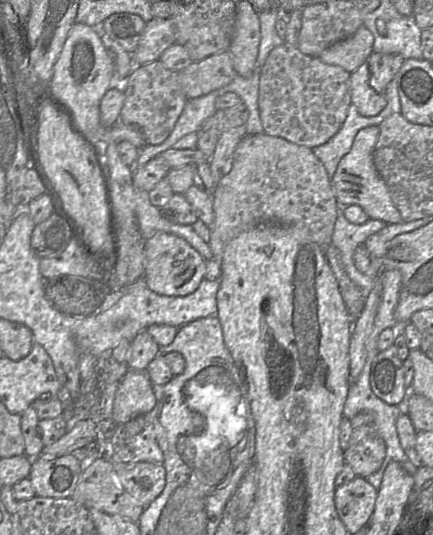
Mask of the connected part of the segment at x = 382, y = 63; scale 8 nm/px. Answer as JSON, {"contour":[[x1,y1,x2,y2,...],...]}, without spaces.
{"contour":[[372,52,367,59,370,71,370,85,378,93,385,94,386,88,404,62,399,54]]}

